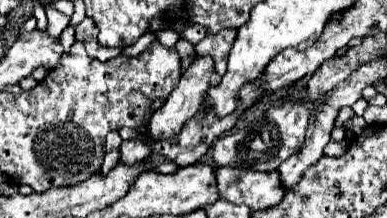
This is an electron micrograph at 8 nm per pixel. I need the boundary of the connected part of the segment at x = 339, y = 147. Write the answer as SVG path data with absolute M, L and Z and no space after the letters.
M346 140L340 142L329 142L325 146L323 154L331 157L342 156L348 148L348 142Z

